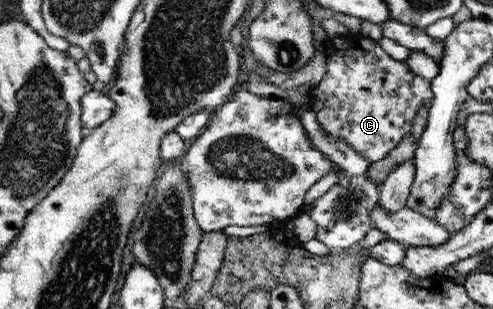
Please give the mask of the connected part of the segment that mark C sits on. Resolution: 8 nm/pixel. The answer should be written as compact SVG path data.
M349 33L342 37L334 37L328 40L327 46L324 48L326 57L326 74L324 78L315 85L315 89L312 90L310 101L310 109L315 112L316 120L319 126L323 128L323 131L327 136L335 136L335 138L341 138L345 140L356 152L360 153L364 159L368 159L370 163L378 162L388 156L386 152L394 150L398 143L404 138L404 135L411 132L412 120L416 116L419 108L426 105L428 108L433 101L433 89L432 82L430 79L422 78L421 75L414 74L412 68L406 62L394 60L389 54L386 54L380 45L374 40L368 40L362 34Z

